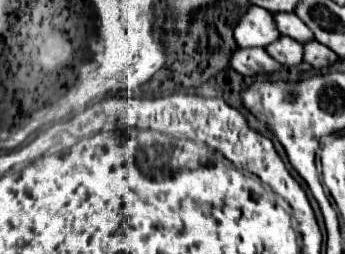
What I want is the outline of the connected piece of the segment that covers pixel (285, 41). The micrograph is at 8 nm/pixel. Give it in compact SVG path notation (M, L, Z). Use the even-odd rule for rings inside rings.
M284 35L276 43L272 43L272 47L268 47L266 51L270 57L274 57L280 65L286 65L286 67L300 65L304 59L304 47Z

